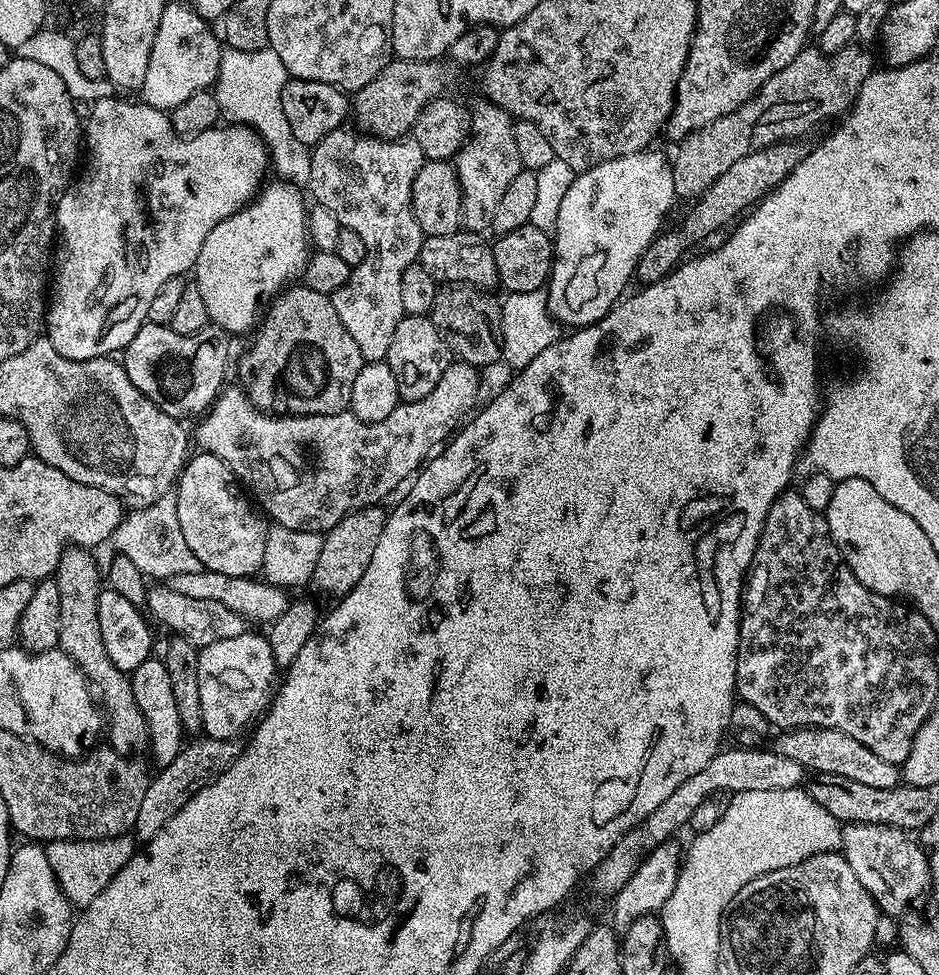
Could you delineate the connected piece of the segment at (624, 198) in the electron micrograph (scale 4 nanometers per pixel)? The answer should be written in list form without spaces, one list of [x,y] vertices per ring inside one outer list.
[[[645,150],[619,156],[613,160],[607,160],[601,164],[596,164],[588,168],[585,172],[576,174],[572,185],[566,190],[566,196],[562,198],[561,209],[558,210],[557,222],[554,229],[554,255],[552,257],[552,274],[548,278],[546,293],[548,298],[548,311],[553,319],[561,325],[569,324],[569,329],[587,328],[589,324],[597,324],[611,308],[616,307],[618,301],[625,295],[624,287],[628,284],[628,279],[633,279],[636,264],[642,258],[642,254],[652,245],[652,241],[660,235],[665,227],[664,219],[668,216],[668,211],[672,208],[672,199],[677,199],[678,193],[674,190],[674,174],[669,157],[664,157],[660,152]]]

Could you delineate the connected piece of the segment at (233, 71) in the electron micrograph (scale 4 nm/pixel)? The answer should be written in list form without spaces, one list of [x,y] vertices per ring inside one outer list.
[[[270,47],[258,51],[240,51],[226,48],[221,51],[219,74],[214,95],[219,102],[221,117],[228,124],[254,127],[263,137],[269,150],[269,161],[275,175],[281,180],[302,186],[310,176],[311,149],[294,138],[290,122],[282,111],[282,90],[289,82],[289,74],[282,60]]]

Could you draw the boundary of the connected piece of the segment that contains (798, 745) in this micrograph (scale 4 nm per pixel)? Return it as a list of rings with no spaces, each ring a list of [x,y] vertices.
[[[789,728],[781,731],[779,735],[774,744],[775,751],[783,752],[786,758],[794,758],[794,762],[803,765],[811,773],[850,778],[854,782],[862,782],[862,786],[875,788],[895,788],[901,783],[902,776],[897,765],[886,762],[886,758],[878,758],[878,754],[870,750],[870,746],[862,746],[858,738],[850,738],[850,734],[842,734],[842,730]]]

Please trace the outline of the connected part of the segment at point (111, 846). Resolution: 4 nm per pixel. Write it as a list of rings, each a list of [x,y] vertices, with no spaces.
[[[131,835],[112,836],[108,840],[53,840],[46,851],[50,858],[50,866],[73,906],[83,906],[94,902],[108,883],[130,862],[130,858],[138,850],[138,844]]]

